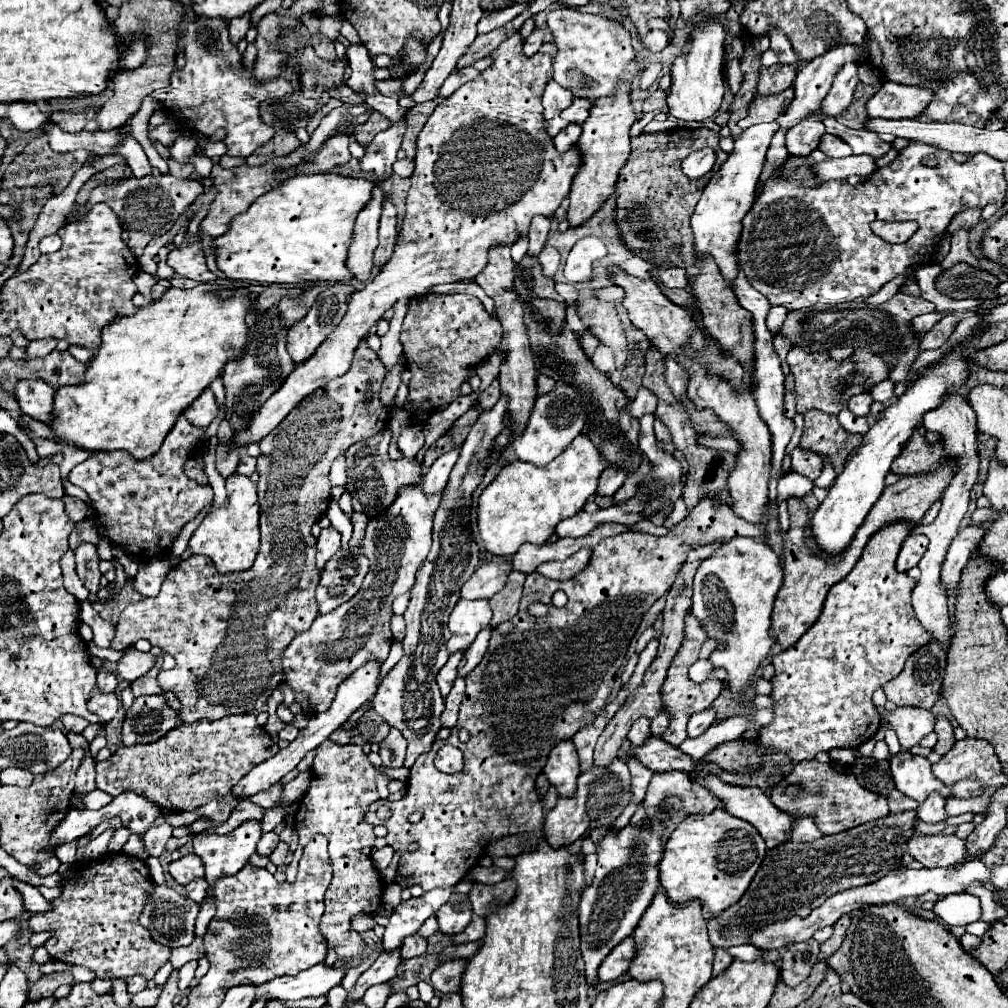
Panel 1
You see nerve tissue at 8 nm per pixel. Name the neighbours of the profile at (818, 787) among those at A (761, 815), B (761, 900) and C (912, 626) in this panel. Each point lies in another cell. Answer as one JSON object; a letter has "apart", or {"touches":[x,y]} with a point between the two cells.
{"A":{"touches":[776,805]},"B":{"touches":[855,826]},"C":{"touches":[804,760]}}

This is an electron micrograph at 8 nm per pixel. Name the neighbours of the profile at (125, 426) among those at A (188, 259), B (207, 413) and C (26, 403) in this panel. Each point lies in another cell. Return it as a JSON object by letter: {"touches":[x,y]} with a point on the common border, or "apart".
{"A":{"touches":[208,282]},"B":{"touches":[196,399]},"C":{"touches":[52,406]}}

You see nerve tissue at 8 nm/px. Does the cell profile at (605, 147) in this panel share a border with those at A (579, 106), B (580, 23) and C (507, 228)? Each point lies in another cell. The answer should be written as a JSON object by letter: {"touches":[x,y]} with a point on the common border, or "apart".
{"A":{"touches":[589,112]},"B":{"touches":[614,93]},"C":{"touches":[578,169]}}

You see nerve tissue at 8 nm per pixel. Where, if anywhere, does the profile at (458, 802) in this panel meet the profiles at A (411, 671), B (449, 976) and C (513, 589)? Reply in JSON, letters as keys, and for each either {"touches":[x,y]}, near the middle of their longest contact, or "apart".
{"A":{"touches":[422,753]},"B":"apart","C":{"touches":[518,607]}}

